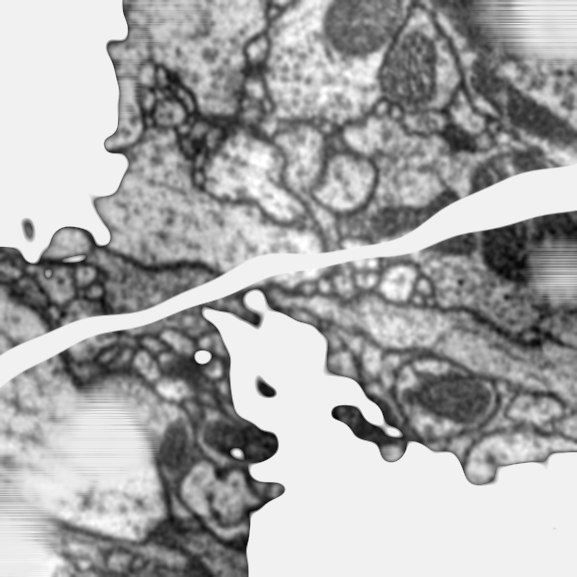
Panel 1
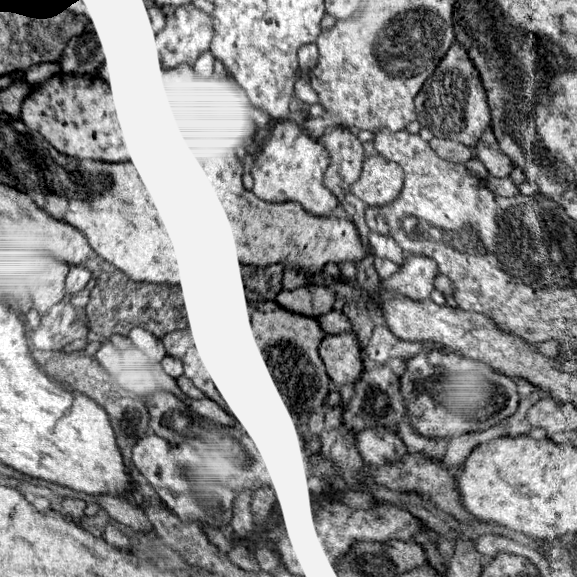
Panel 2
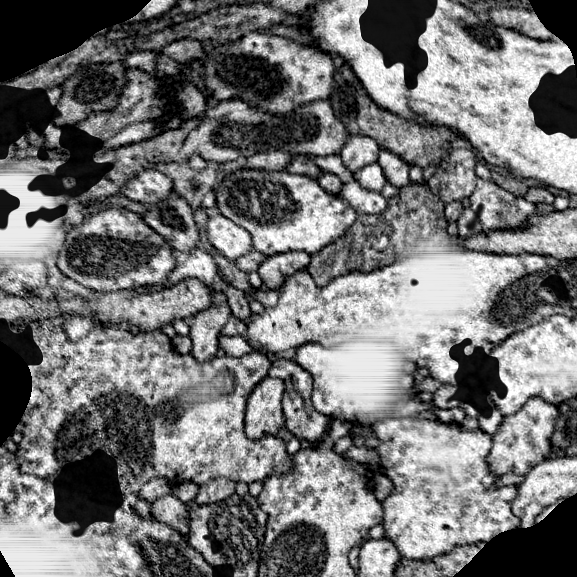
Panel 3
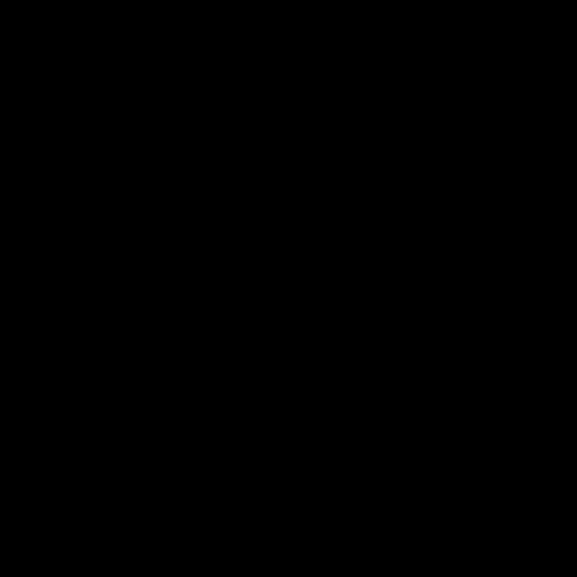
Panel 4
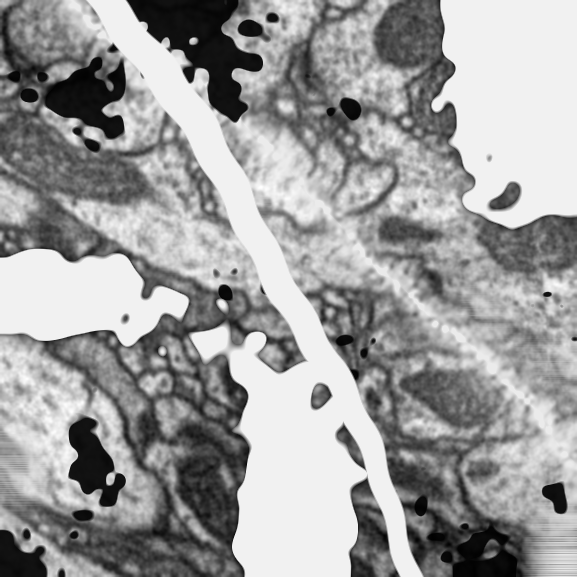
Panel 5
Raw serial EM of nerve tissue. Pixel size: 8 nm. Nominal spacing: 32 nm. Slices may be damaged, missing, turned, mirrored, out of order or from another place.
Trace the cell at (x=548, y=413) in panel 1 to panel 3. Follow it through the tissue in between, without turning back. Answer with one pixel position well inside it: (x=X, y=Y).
(x=20, y=277)

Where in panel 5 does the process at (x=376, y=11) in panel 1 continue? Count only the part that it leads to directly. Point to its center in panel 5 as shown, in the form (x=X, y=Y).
(x=364, y=60)

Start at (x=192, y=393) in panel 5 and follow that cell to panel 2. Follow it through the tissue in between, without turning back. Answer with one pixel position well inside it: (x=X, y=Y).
(x=173, y=367)

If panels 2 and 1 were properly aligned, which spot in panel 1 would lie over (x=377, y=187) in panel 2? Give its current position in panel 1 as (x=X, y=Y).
(x=347, y=189)

